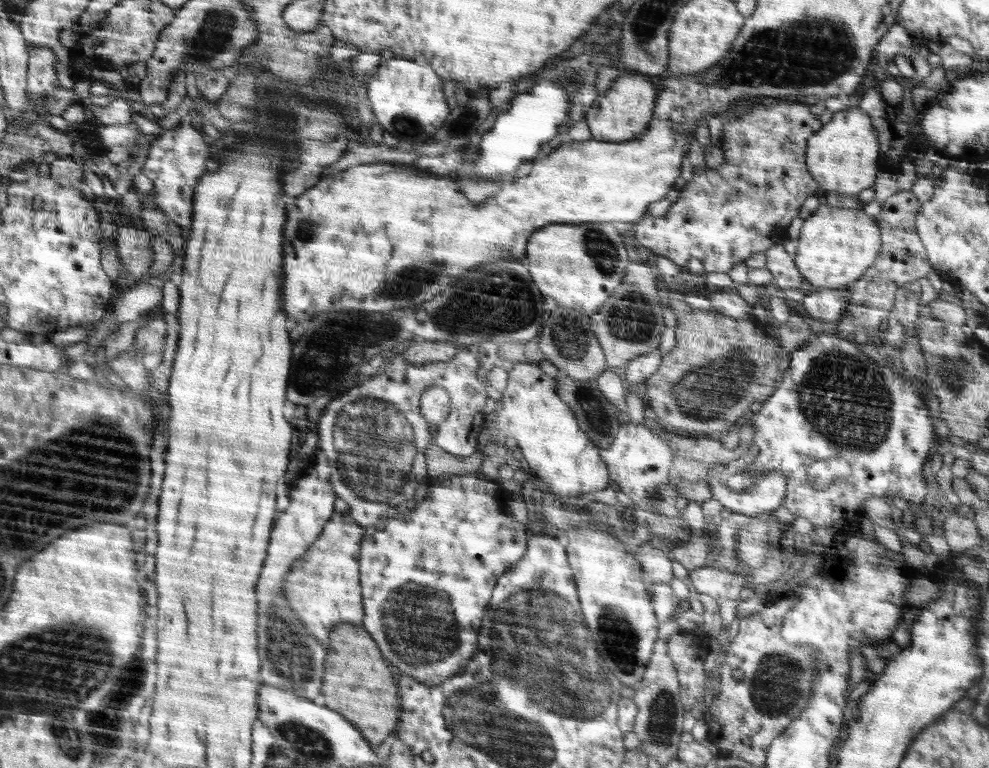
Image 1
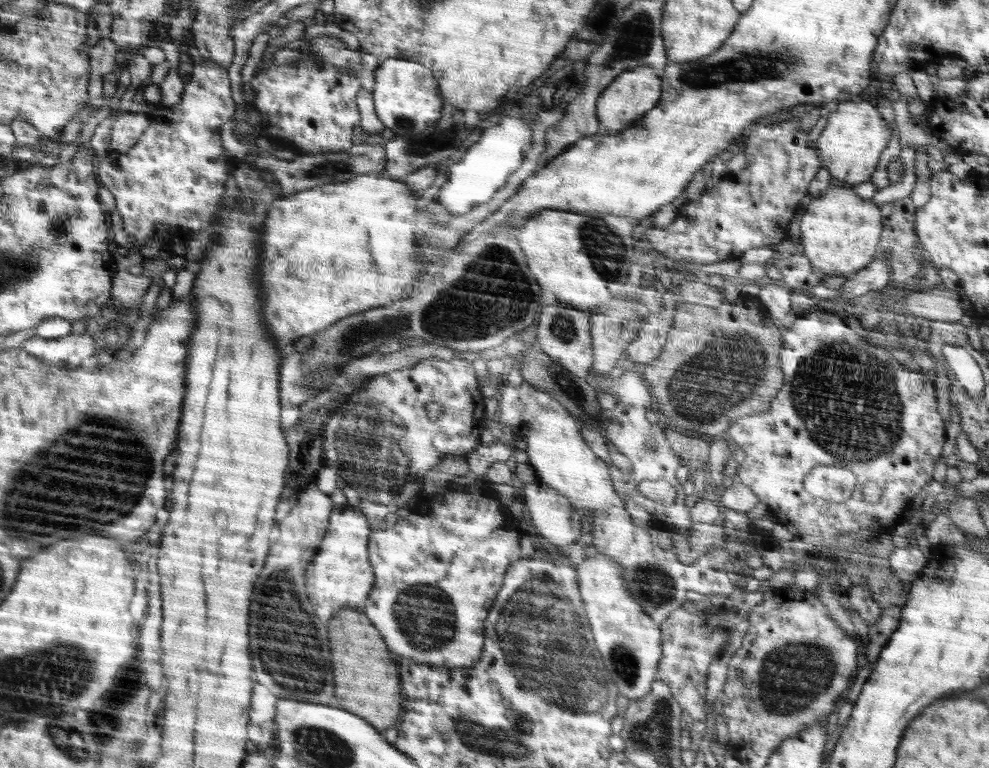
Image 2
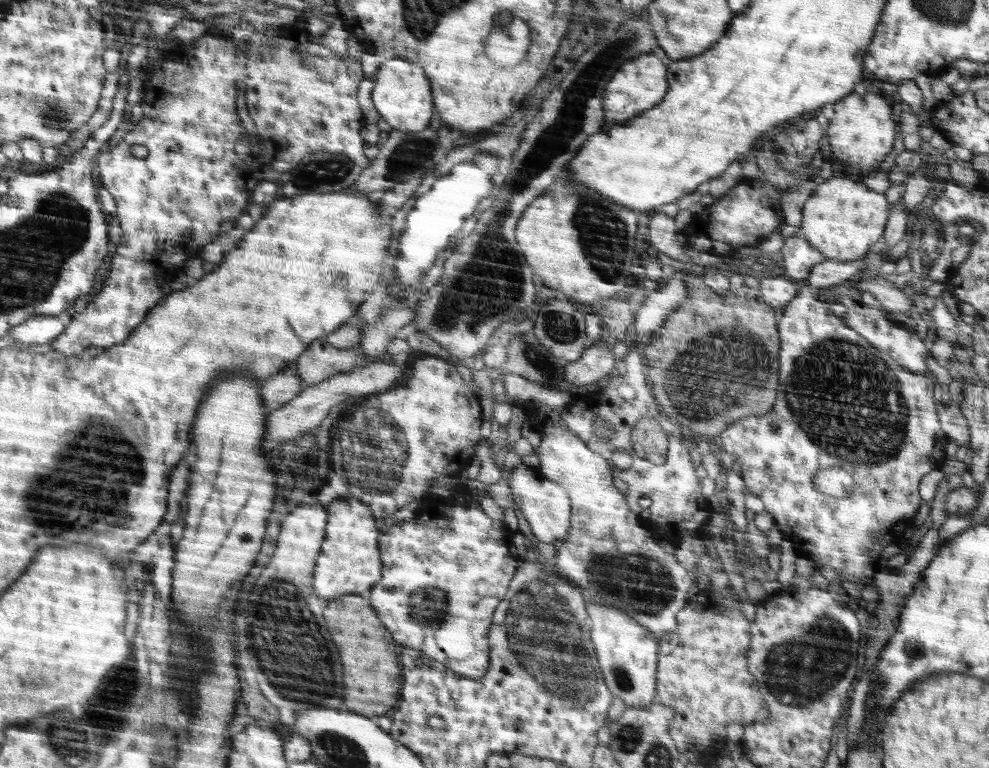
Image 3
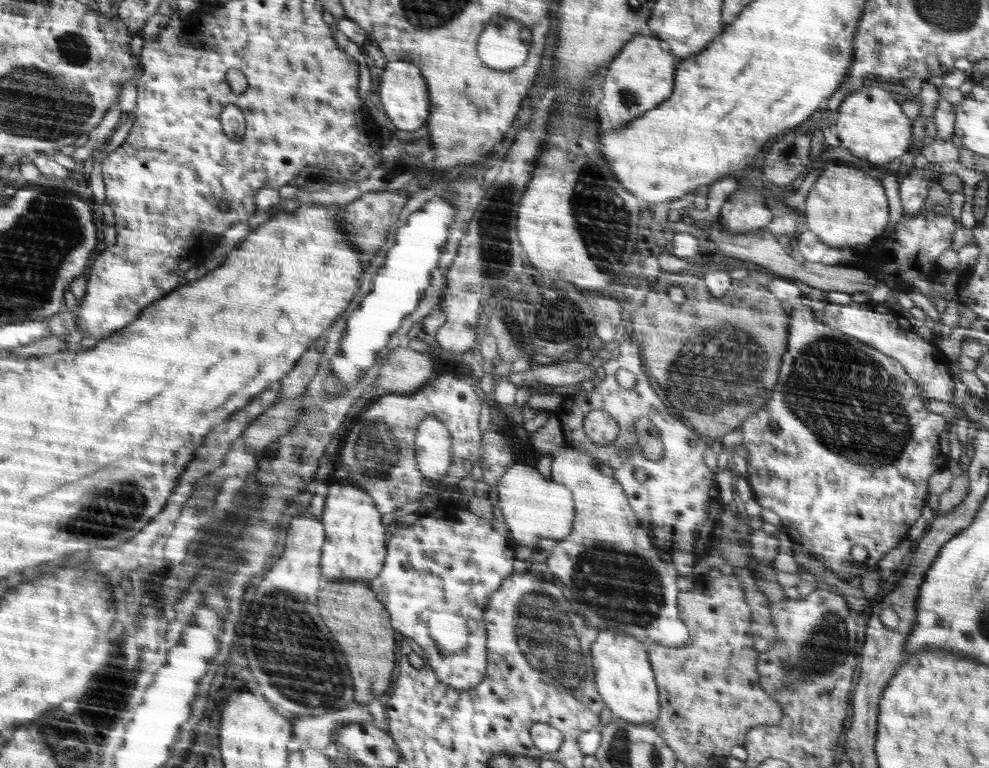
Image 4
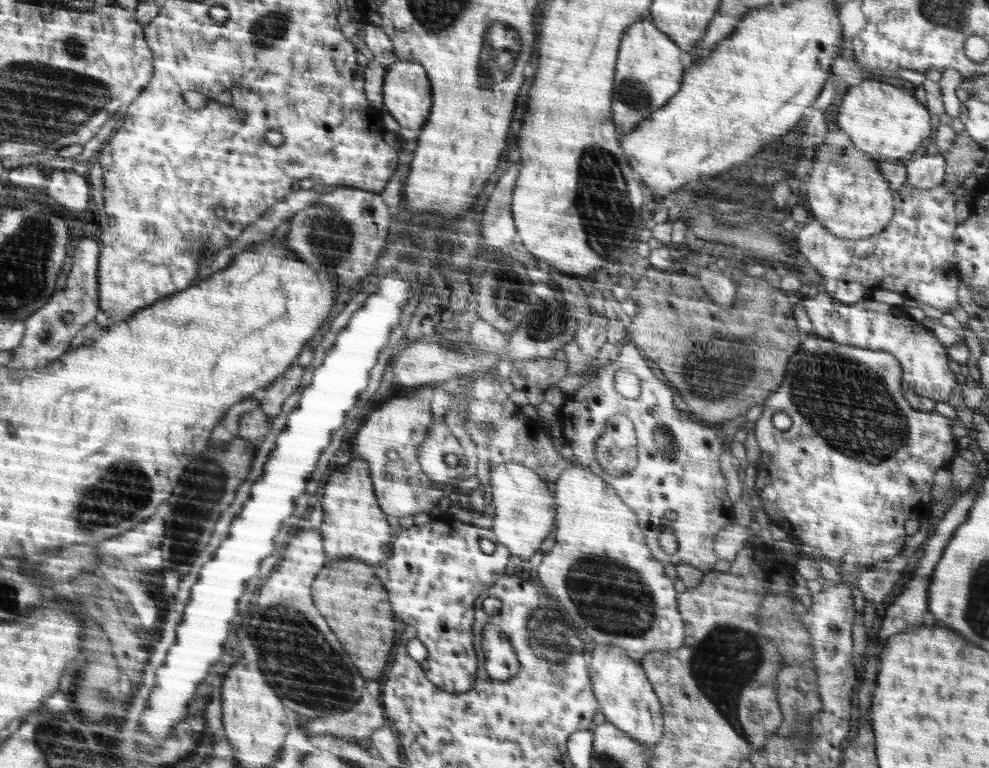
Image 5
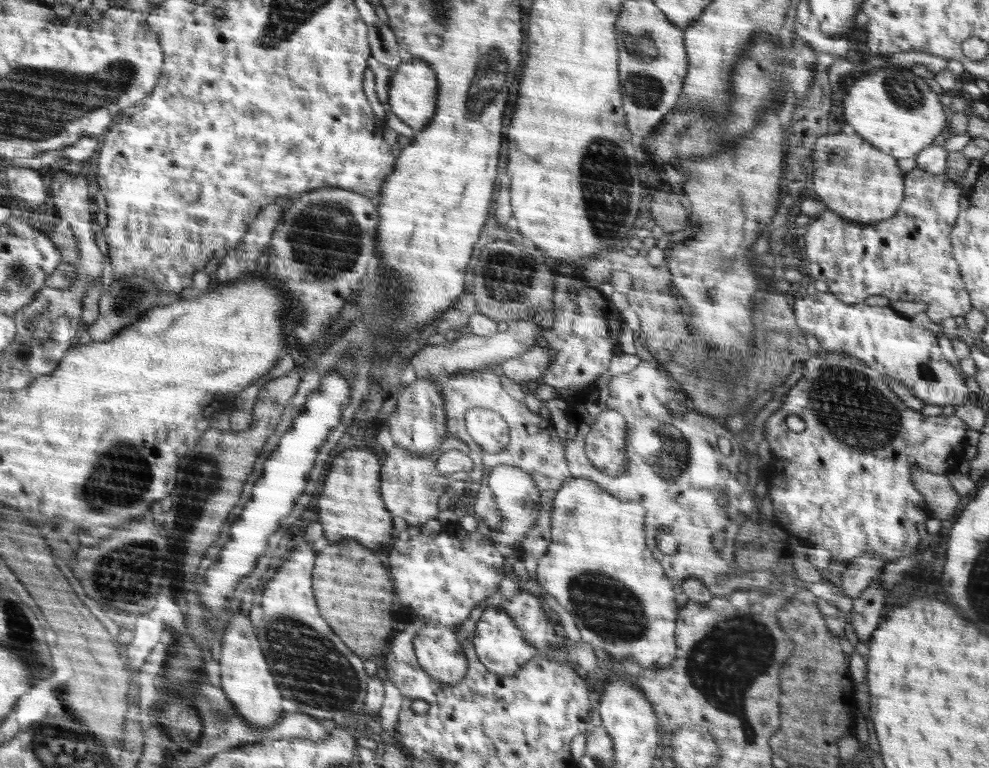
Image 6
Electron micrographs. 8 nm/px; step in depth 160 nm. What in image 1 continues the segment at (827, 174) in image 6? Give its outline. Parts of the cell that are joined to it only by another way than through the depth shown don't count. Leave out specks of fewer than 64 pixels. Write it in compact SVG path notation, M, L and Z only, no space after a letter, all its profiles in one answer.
M820 205L808 219L804 221L798 238L798 248L794 254L798 270L801 270L804 281L819 289L842 288L854 283L878 257L881 247L880 228L876 218L872 218L864 210L833 208Z

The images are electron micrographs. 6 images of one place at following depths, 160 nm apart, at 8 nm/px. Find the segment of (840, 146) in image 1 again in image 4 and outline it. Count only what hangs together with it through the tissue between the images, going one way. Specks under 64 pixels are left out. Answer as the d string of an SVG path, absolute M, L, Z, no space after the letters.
M872 85L863 86L860 92L855 91L844 98L834 116L838 116L836 139L846 149L849 158L873 167L894 164L895 158L906 157L913 139L913 121L902 112L902 104L902 100L898 100L889 87Z

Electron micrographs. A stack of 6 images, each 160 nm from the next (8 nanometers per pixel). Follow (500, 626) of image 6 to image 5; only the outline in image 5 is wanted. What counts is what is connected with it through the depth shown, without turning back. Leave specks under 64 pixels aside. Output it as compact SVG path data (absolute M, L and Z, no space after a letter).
M485 624L481 645L485 669L493 680L508 681L520 672L520 662L508 637L493 624Z

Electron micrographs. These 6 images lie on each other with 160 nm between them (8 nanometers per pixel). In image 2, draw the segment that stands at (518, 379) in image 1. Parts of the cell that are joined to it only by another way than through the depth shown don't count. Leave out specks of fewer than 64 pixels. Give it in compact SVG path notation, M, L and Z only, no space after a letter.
M525 380L517 387L501 383L499 413L491 421L487 429L496 438L502 436L502 425L509 425L511 431L527 444L526 454L529 463L534 467L537 477L560 494L563 494L576 508L582 518L592 518L592 546L586 547L586 556L594 553L605 554L615 560L623 572L623 578L629 586L633 597L642 605L646 614L651 616L656 625L661 626L674 613L676 608L686 600L686 592L698 586L708 588L707 595L729 596L736 585L731 580L725 564L734 564L736 568L750 570L749 576L765 582L774 574L773 570L763 564L763 559L756 554L752 546L715 547L708 554L701 556L696 562L686 564L678 562L674 550L662 550L652 540L650 534L641 527L632 524L630 514L624 510L624 502L614 494L612 480L606 461L602 462L589 444L576 418L550 393L542 392Z

